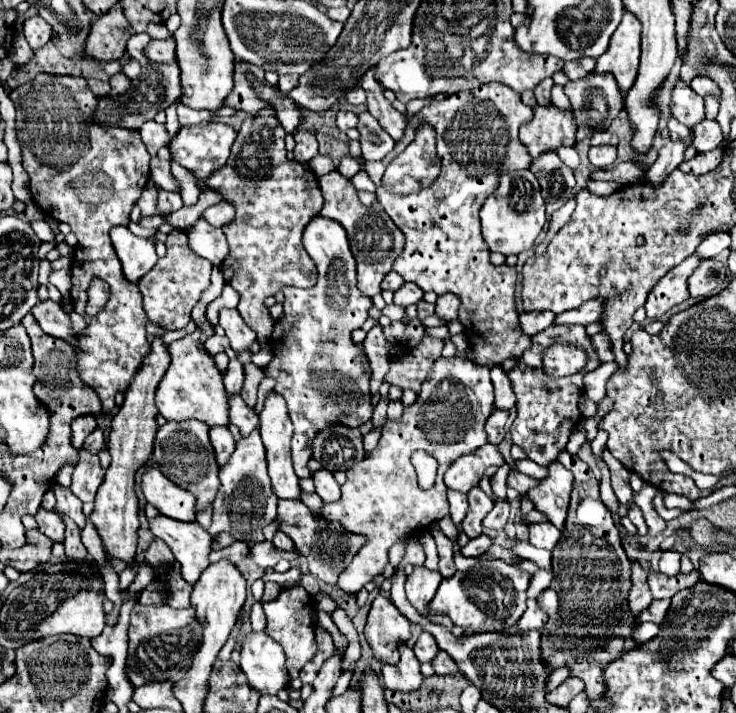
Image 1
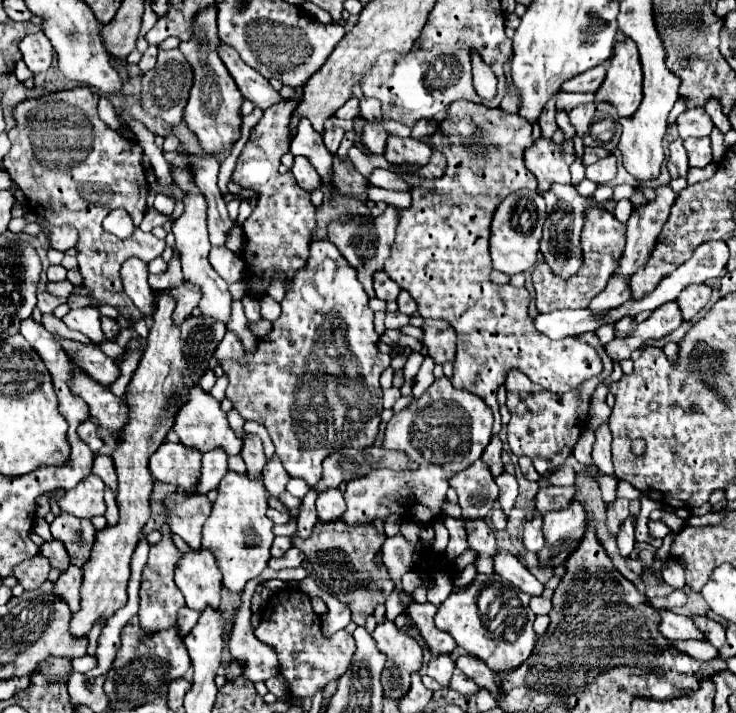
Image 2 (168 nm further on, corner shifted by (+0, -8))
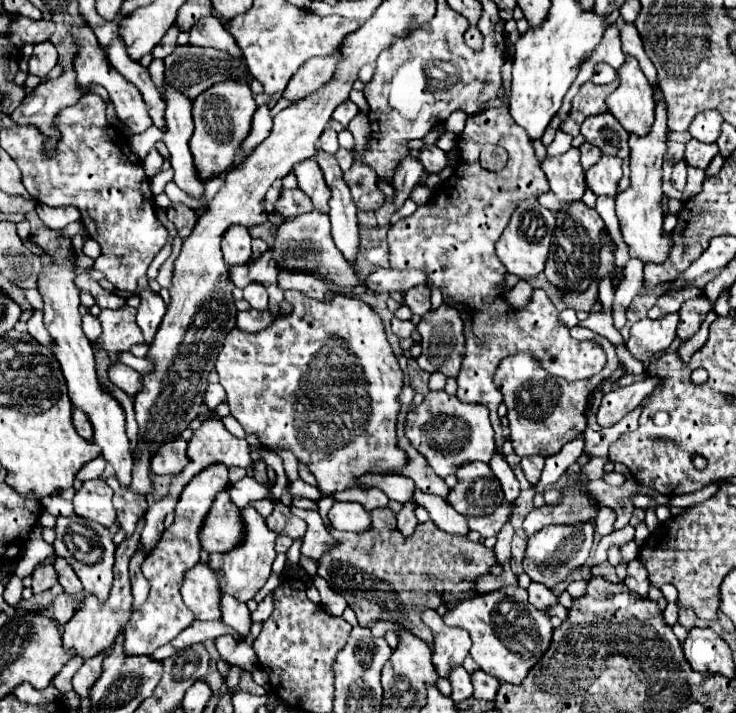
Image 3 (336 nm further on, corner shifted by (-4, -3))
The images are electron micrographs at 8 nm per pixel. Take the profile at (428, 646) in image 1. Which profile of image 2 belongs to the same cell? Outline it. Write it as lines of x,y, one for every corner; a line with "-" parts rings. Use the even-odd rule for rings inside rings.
439,654
437,658
431,656
431,660
429,660
425,672
427,672
427,676
435,678
443,688
447,688
449,680
451,680
451,672
453,672
453,668
455,668
455,662
451,660
451,656
447,656
447,654

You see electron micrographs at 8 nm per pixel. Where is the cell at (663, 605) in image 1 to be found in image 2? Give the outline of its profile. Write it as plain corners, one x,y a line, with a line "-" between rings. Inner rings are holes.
659,610
661,614
661,622
659,622
659,630
665,638
671,640
703,640
703,634
699,632
699,628
693,624
691,618
687,616
679,616
671,610

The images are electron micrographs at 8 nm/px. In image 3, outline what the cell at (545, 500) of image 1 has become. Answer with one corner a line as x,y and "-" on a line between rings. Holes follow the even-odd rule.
591,523
547,525
529,537
525,559
523,559
523,571
531,577
531,581
543,583
547,589
553,589
557,583
565,581
569,573
585,565
591,545
593,545
593,525

